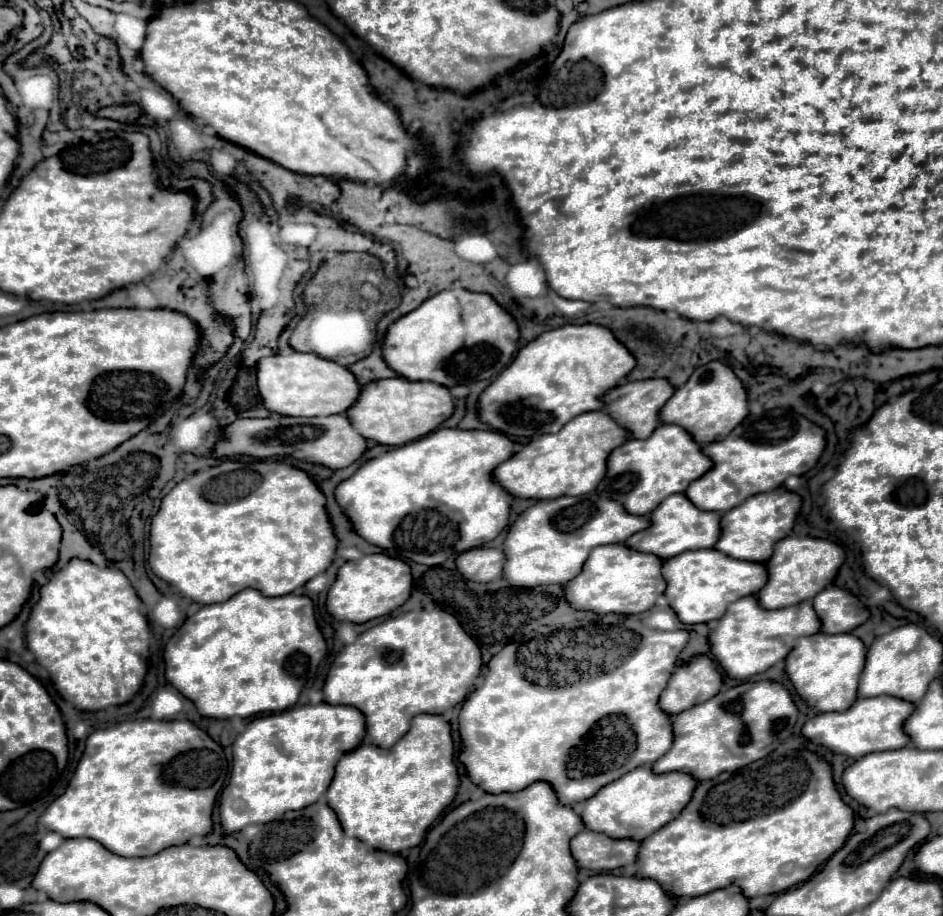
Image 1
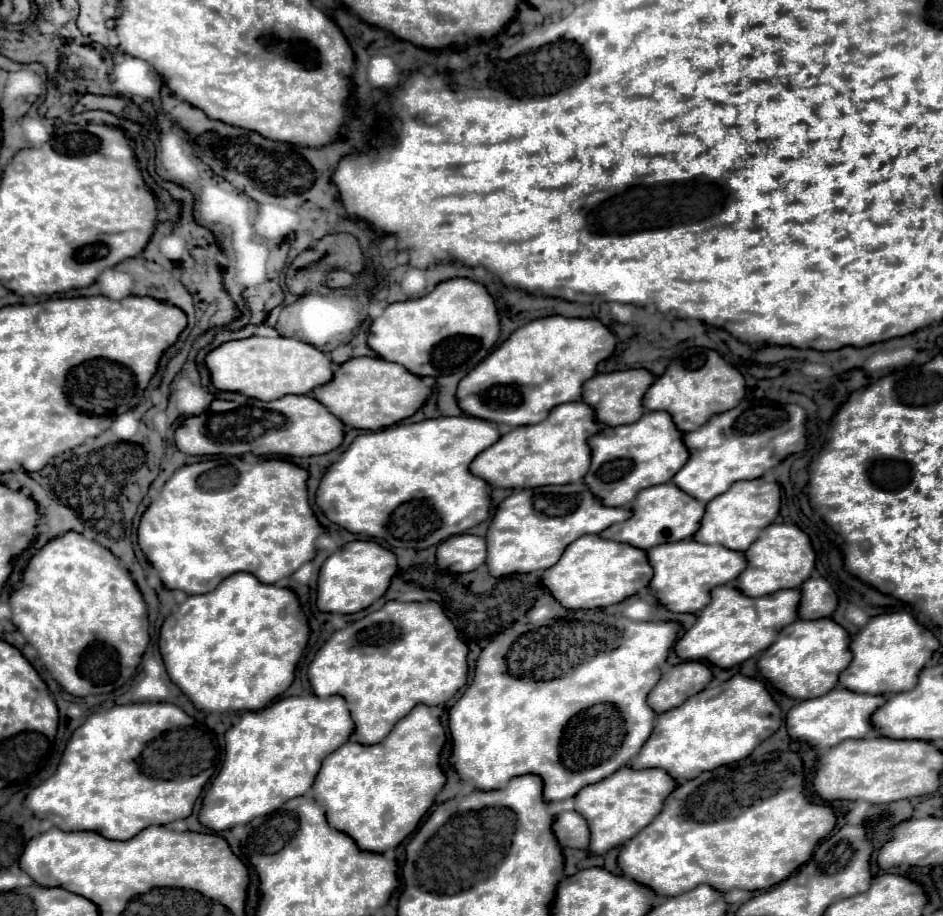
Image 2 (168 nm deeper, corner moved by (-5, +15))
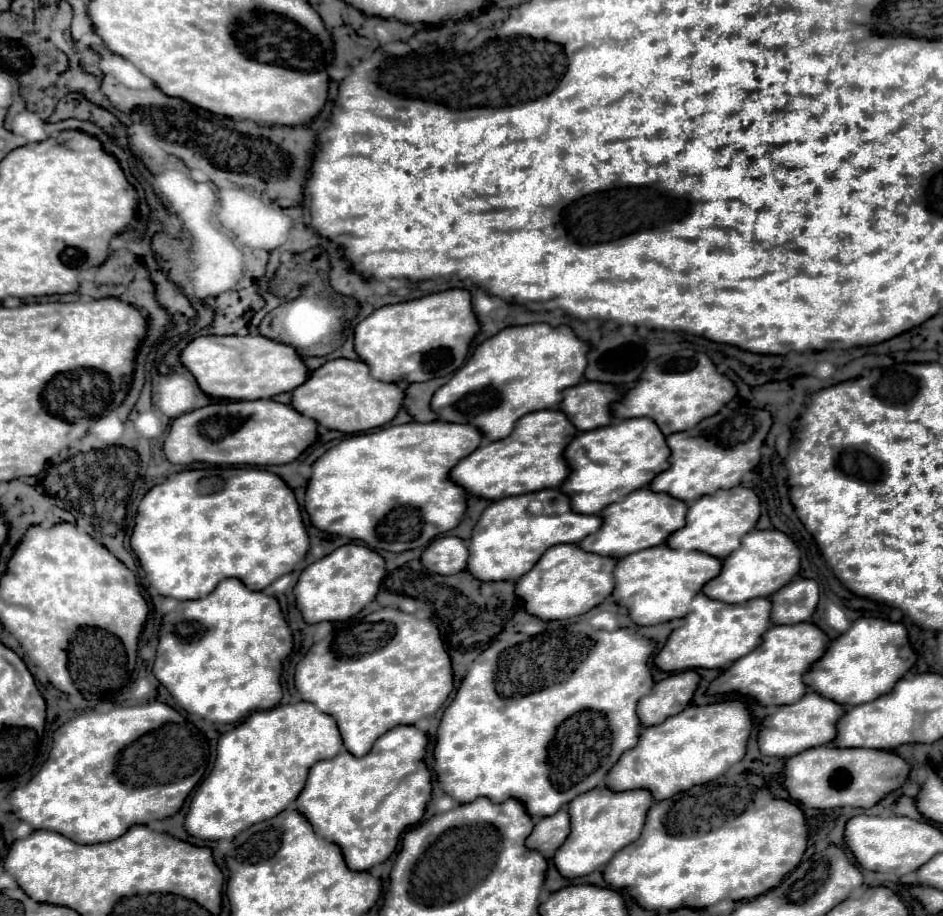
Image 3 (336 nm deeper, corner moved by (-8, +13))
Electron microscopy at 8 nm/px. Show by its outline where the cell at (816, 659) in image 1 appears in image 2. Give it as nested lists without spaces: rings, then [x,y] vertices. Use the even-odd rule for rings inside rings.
[[[832,618],[824,620],[796,620],[784,632],[780,632],[778,640],[762,654],[758,660],[758,668],[762,676],[766,676],[778,690],[796,700],[808,700],[816,696],[828,694],[836,684],[838,676],[852,662],[852,652],[848,644],[852,636]]]

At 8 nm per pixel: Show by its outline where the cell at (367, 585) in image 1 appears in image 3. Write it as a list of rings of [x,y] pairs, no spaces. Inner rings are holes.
[[[345,544],[337,550],[333,550],[331,554],[323,556],[321,560],[313,562],[311,566],[307,566],[301,572],[293,594],[295,594],[297,608],[301,610],[301,616],[307,624],[317,624],[323,620],[337,622],[337,620],[347,620],[347,618],[355,616],[359,610],[363,610],[379,592],[383,576],[385,576],[385,560],[379,554],[375,554],[373,550],[369,550],[367,546],[361,546],[361,544]]]

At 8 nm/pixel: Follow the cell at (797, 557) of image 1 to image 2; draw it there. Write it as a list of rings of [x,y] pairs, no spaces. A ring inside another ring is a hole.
[[[770,524],[758,536],[758,540],[744,552],[748,568],[738,576],[738,588],[746,596],[768,596],[786,588],[800,588],[808,580],[816,566],[816,552],[806,532],[796,524]]]

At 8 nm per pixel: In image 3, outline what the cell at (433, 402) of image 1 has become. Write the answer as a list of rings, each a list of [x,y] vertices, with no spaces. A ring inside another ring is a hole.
[[[339,358],[327,360],[323,366],[313,370],[307,380],[291,392],[291,406],[305,418],[313,418],[319,426],[355,434],[391,422],[403,404],[403,396],[403,386],[373,380],[365,362]]]

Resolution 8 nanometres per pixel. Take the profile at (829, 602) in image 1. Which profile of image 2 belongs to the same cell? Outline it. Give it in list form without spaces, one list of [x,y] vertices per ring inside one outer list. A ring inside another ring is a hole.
[[[812,576],[802,584],[800,618],[804,618],[804,620],[828,618],[834,614],[836,606],[838,606],[836,592],[826,578]]]

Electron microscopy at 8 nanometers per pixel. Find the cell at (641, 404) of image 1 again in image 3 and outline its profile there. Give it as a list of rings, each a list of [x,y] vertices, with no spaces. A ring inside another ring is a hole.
[[[581,382],[563,390],[559,410],[579,432],[595,430],[613,422],[611,414],[607,414],[607,406],[611,406],[611,398],[619,398],[619,394],[621,392],[611,384]]]

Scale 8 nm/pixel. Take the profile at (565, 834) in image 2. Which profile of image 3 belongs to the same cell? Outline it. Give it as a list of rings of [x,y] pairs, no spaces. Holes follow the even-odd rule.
[[[567,810],[555,812],[551,818],[541,818],[535,822],[533,832],[525,840],[529,850],[539,850],[547,860],[553,858],[553,852],[563,844],[563,838],[569,834],[569,814]]]

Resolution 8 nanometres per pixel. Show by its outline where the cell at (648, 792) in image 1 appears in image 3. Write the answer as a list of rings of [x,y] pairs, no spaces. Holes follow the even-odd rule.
[[[607,786],[589,790],[587,794],[575,798],[575,802],[569,802],[567,812],[571,818],[571,832],[553,856],[557,872],[563,878],[573,880],[603,868],[615,852],[639,838],[643,818],[647,816],[651,804],[651,798],[647,798],[647,794],[639,794],[639,790],[635,790],[635,794],[631,794],[631,790],[627,790],[627,794],[611,794]]]

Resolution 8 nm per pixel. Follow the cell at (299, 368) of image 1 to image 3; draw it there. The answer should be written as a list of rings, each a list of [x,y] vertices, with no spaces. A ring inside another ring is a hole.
[[[197,336],[181,350],[179,360],[207,396],[229,400],[259,400],[291,392],[309,374],[303,358],[291,346],[265,336]]]

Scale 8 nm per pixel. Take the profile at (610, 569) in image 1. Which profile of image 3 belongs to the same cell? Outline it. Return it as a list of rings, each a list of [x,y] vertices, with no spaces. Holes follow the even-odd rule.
[[[559,544],[551,546],[539,560],[537,564],[523,574],[517,584],[515,584],[515,594],[523,600],[523,610],[531,616],[537,616],[545,622],[551,620],[565,620],[573,618],[579,614],[585,614],[587,610],[595,608],[599,602],[611,596],[613,592],[613,568],[615,568],[615,558],[599,558],[599,554],[583,554],[583,550],[575,550],[575,544]]]

